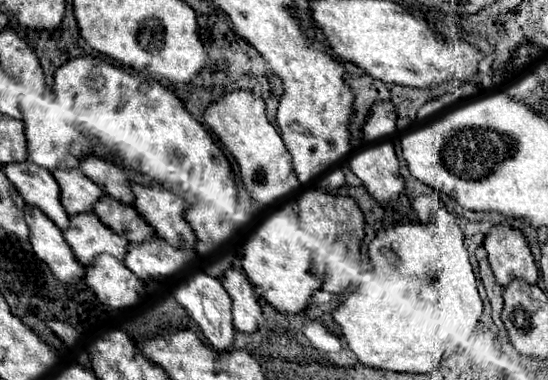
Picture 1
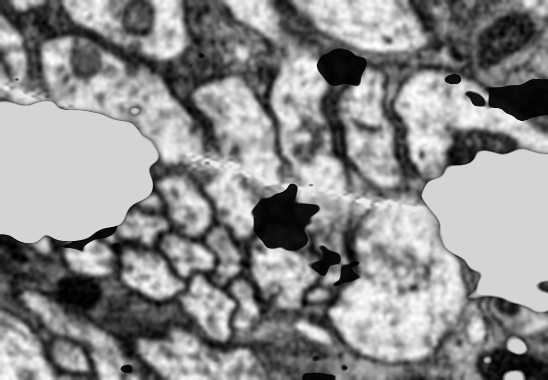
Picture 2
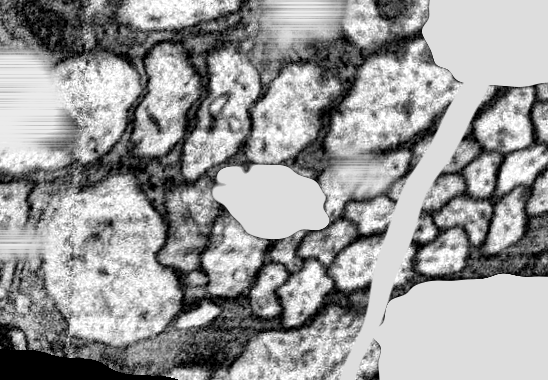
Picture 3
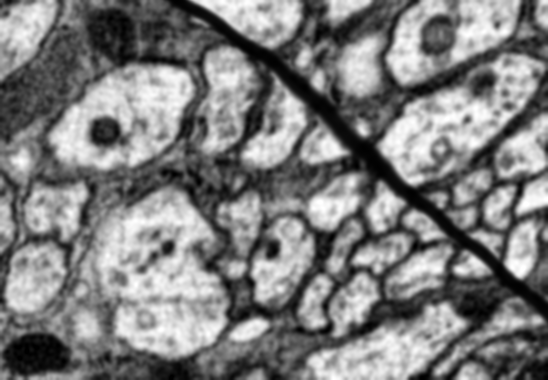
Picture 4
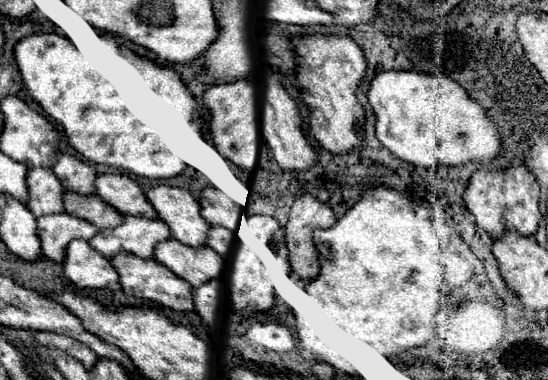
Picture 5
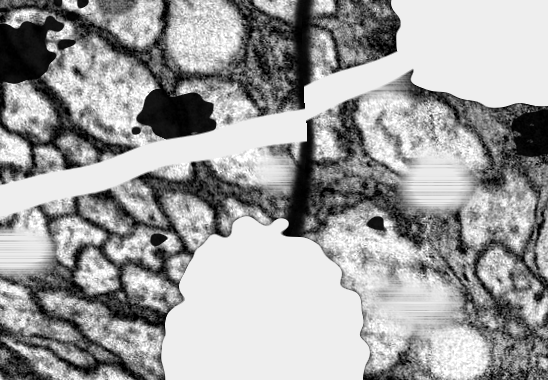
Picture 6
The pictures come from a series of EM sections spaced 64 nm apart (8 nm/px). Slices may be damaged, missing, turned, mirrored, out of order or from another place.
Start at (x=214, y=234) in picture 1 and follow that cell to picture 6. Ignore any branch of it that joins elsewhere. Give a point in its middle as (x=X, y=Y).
(x=194, y=220)

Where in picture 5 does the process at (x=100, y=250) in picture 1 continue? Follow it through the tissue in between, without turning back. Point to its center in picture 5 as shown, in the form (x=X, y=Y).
(x=55, y=231)

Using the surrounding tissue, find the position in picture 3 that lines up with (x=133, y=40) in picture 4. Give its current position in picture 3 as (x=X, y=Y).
(x=81, y=37)

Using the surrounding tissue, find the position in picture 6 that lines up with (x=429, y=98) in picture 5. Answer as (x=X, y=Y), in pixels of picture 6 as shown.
(x=425, y=120)

